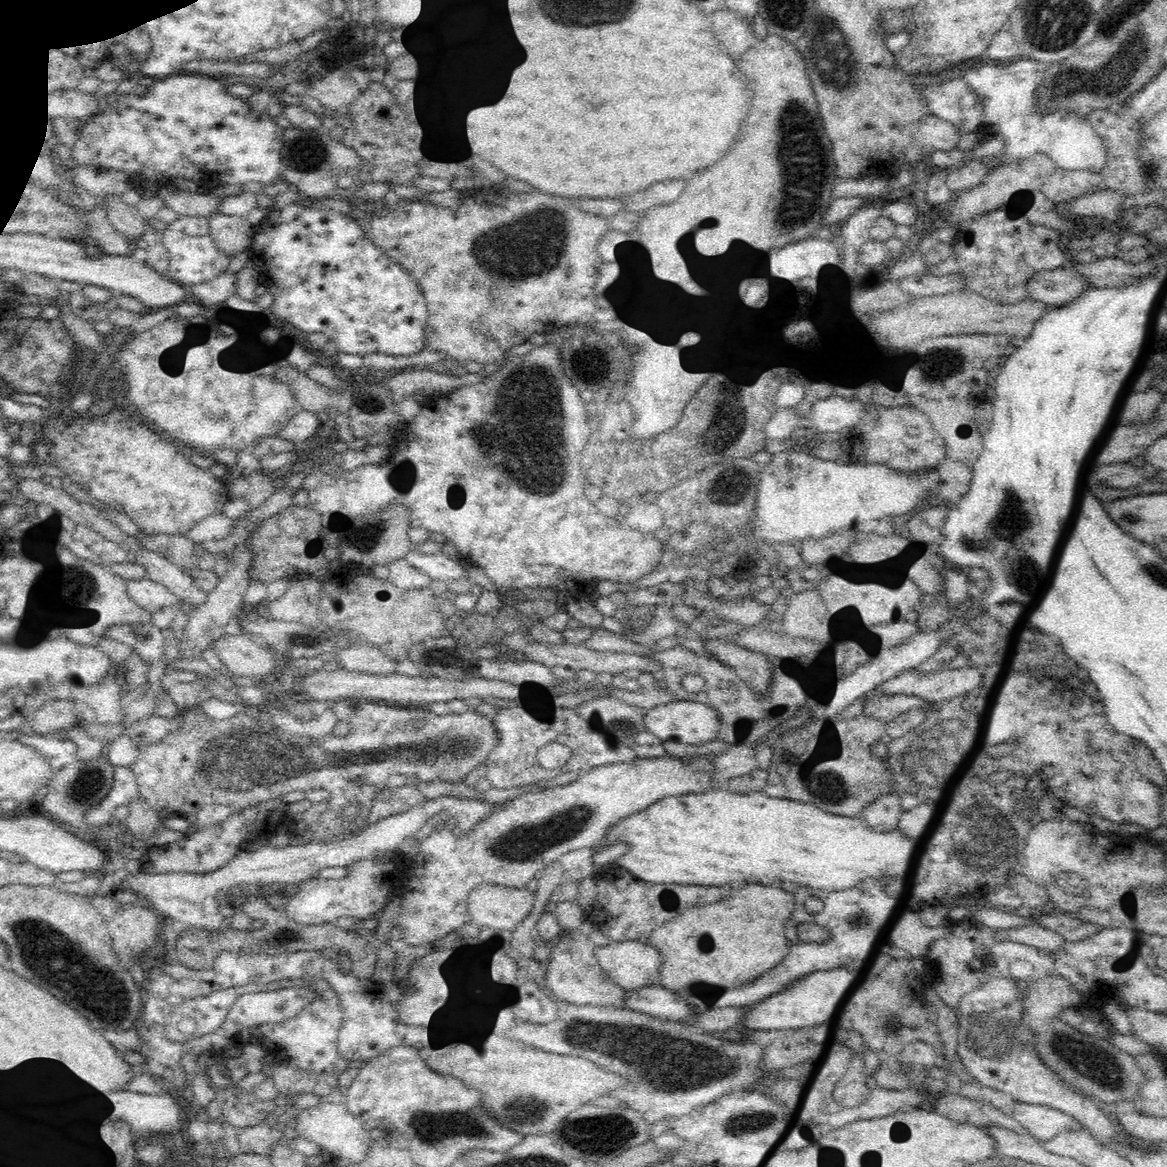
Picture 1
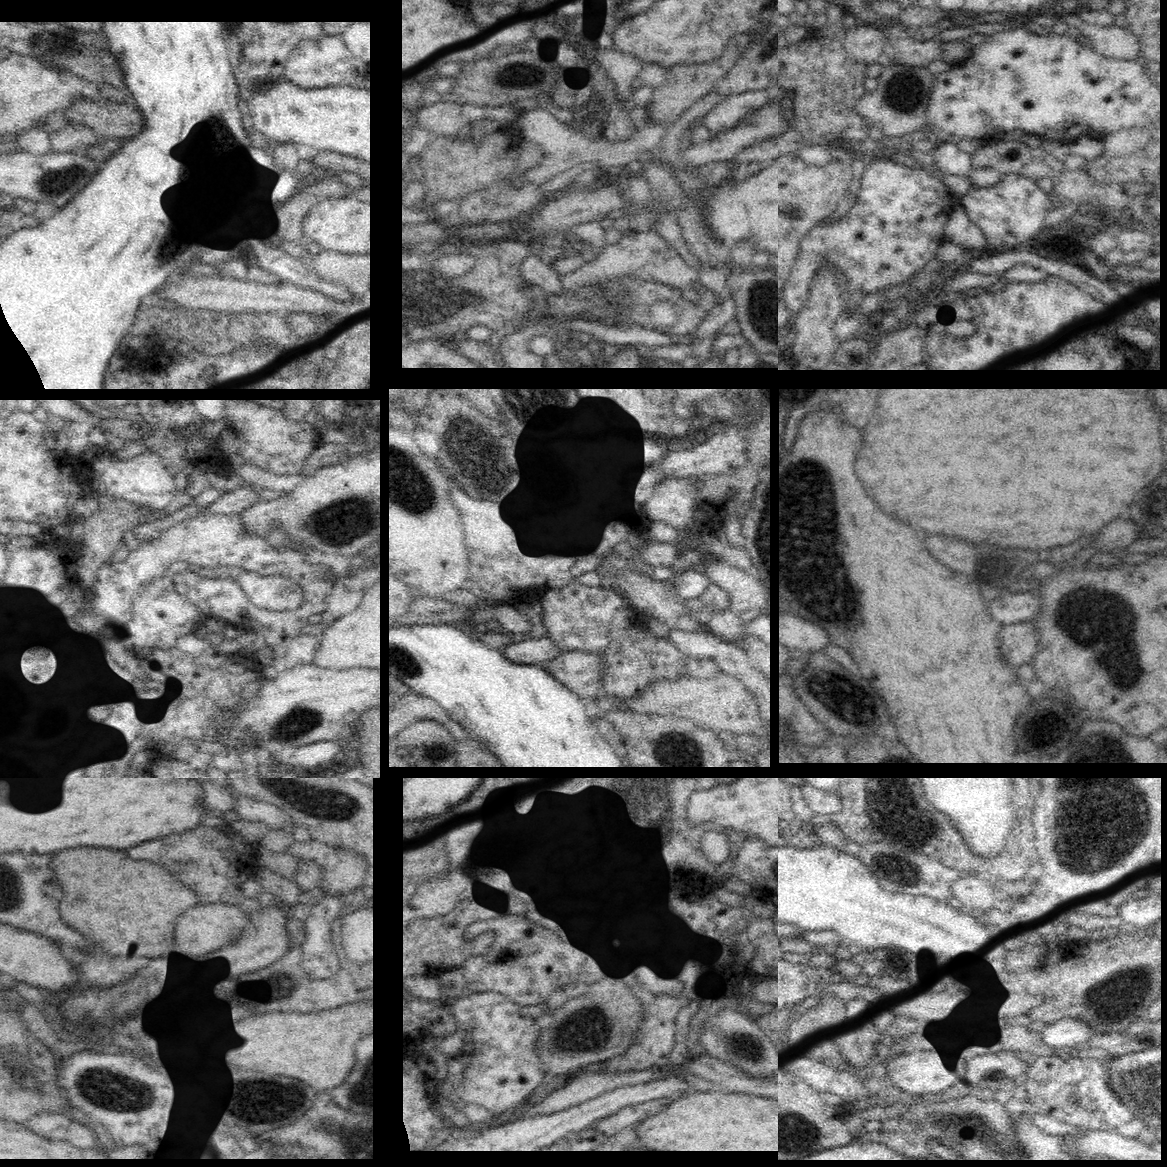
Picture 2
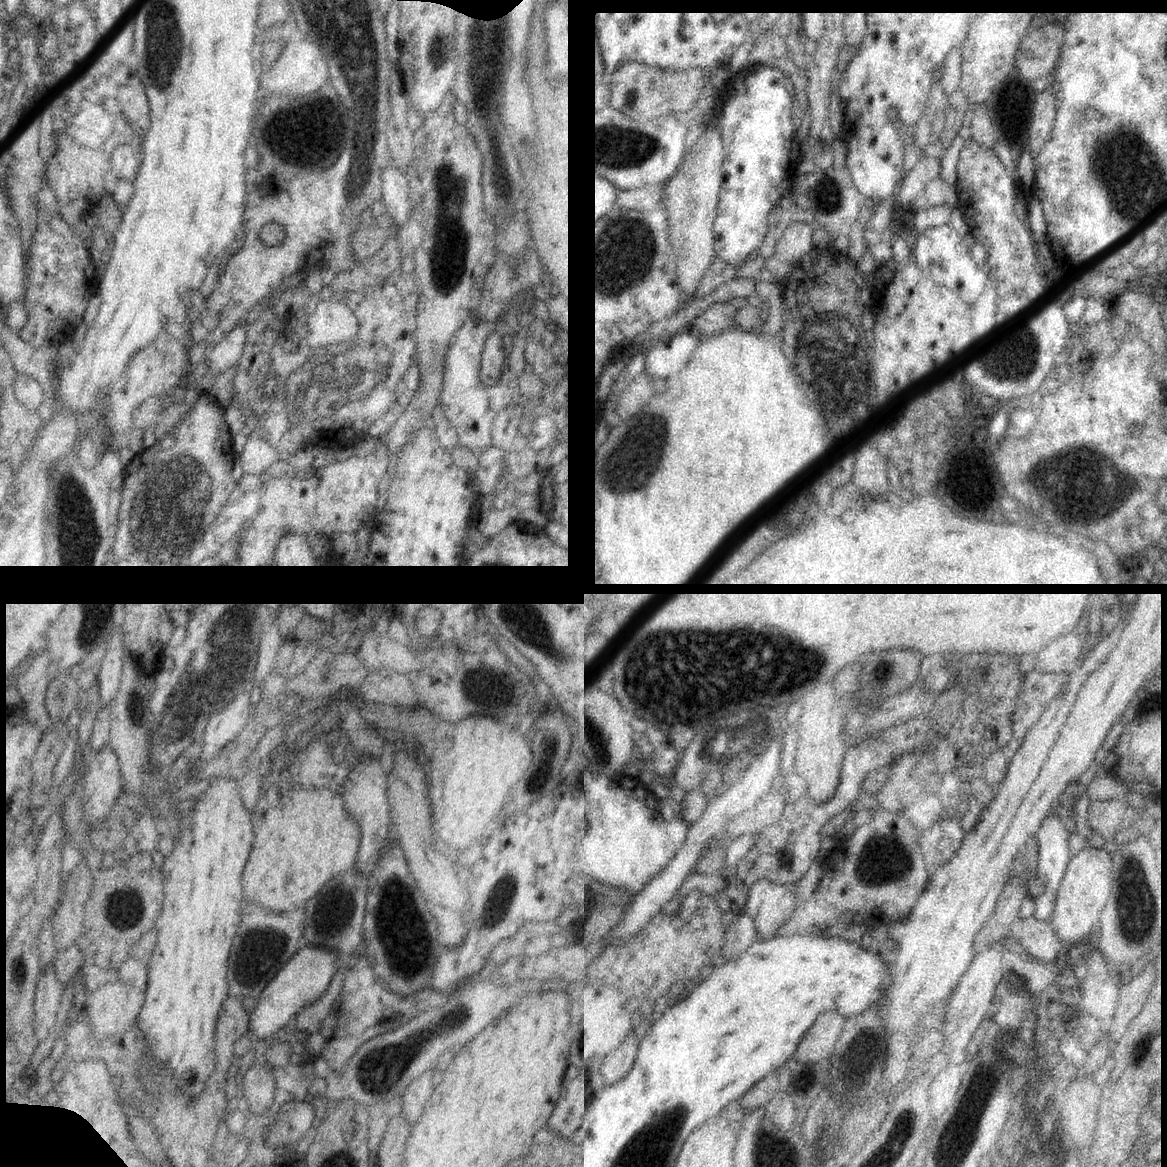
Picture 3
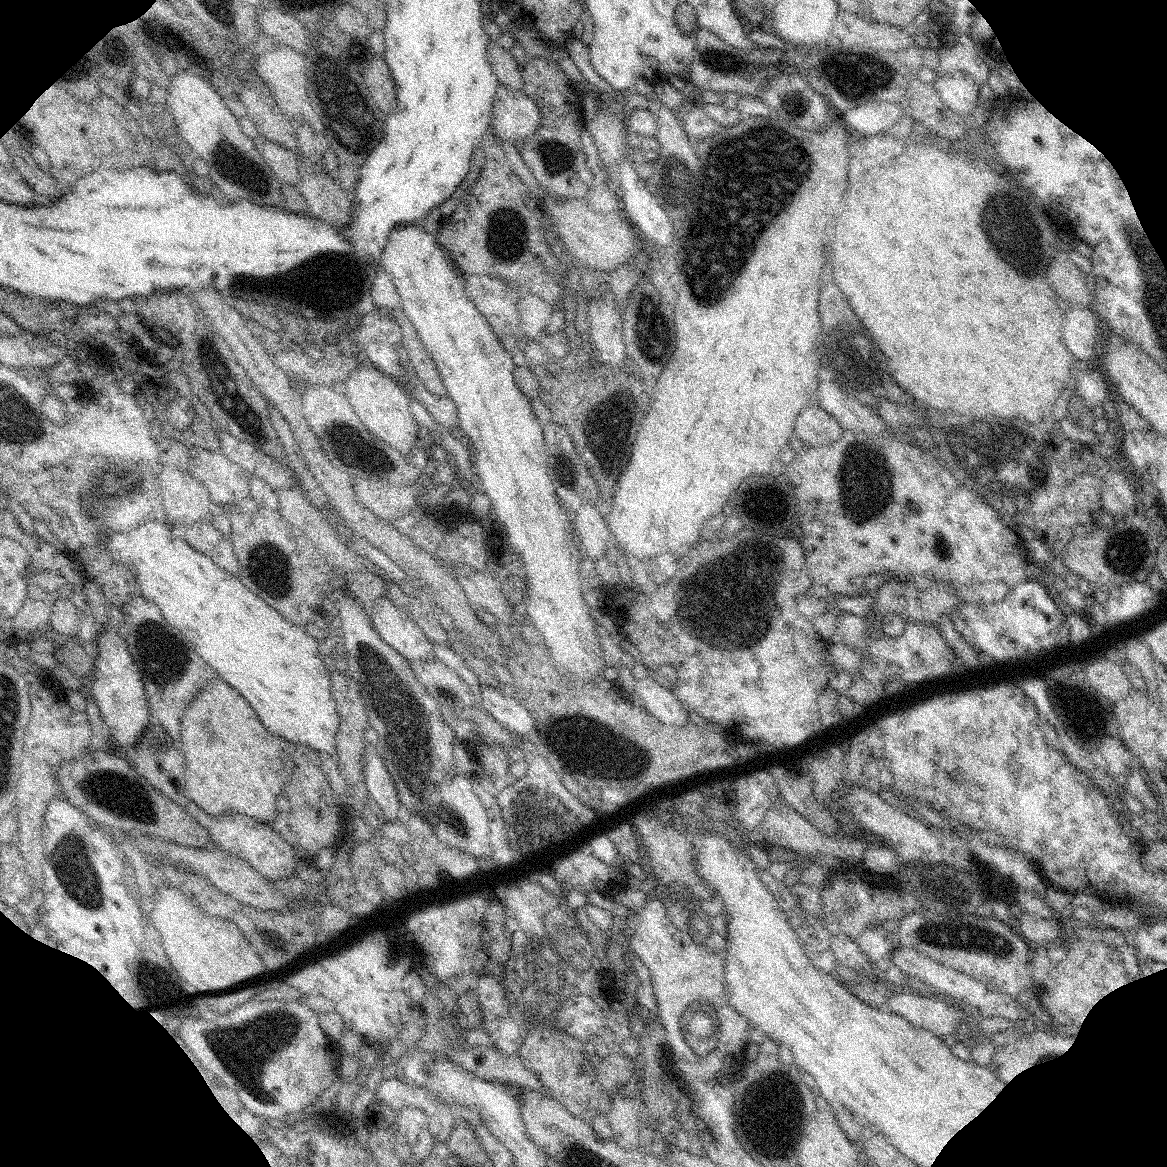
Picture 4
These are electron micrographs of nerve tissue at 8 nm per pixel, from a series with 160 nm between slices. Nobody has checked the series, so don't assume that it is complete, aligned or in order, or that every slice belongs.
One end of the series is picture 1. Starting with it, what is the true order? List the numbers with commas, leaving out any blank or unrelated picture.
1, 2, 4, 3

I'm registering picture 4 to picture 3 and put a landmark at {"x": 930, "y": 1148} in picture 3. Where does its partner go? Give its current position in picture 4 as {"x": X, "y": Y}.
{"x": 238, "y": 129}

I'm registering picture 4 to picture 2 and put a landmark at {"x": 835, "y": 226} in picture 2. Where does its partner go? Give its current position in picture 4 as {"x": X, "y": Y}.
{"x": 962, "y": 582}

